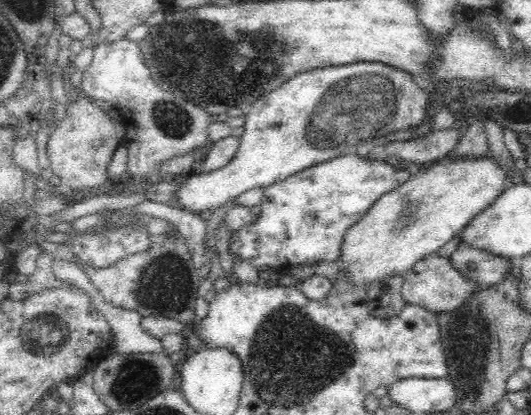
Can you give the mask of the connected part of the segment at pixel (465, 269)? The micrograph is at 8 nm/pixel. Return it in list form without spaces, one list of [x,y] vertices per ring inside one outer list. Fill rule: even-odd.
[[[464,241],[459,242],[448,259],[463,278],[469,278],[474,285],[482,287],[499,286],[507,271],[512,271],[509,258],[471,247]]]

